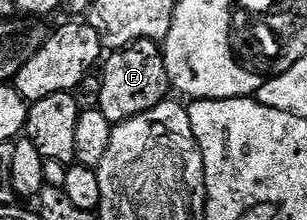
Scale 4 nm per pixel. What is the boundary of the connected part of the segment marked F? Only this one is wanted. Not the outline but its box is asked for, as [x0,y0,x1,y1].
[98,39,170,125]

